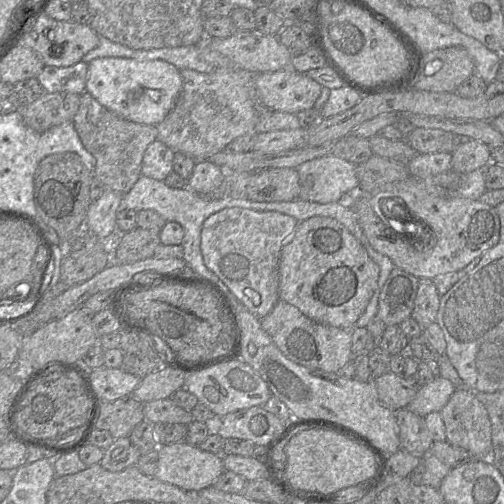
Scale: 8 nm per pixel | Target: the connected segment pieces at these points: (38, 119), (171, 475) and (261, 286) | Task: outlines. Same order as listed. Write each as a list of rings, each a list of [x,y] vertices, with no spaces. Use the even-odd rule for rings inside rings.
[[[44,92],[36,101],[22,105],[18,111],[30,129],[42,133],[62,123],[73,122],[80,96],[69,92]]]
[[[185,440],[159,445],[154,477],[186,491],[213,486],[225,470],[223,455],[204,451]]]
[[[228,207],[210,215],[202,225],[201,253],[205,265],[258,318],[266,316],[279,300],[279,257],[298,223],[277,211]]]

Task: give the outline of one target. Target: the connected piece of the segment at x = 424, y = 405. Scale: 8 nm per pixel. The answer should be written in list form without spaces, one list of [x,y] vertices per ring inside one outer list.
[[[435,376],[429,383],[419,386],[414,398],[405,407],[425,417],[431,412],[440,412],[455,392],[456,386],[442,376]]]

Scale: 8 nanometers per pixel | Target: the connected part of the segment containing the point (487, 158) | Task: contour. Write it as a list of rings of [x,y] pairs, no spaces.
[[[475,139],[461,143],[451,155],[451,169],[461,173],[485,168],[491,162],[491,148]]]

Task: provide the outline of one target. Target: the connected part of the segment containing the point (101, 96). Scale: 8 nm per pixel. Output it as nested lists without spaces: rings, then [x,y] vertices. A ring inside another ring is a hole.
[[[96,58],[88,63],[85,90],[103,107],[119,117],[138,124],[156,126],[172,110],[182,90],[180,71],[164,60]]]

